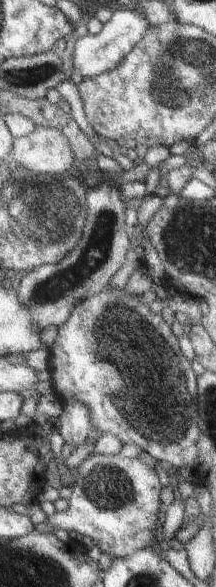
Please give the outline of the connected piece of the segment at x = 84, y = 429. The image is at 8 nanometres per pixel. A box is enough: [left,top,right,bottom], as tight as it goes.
[56,403,93,449]

